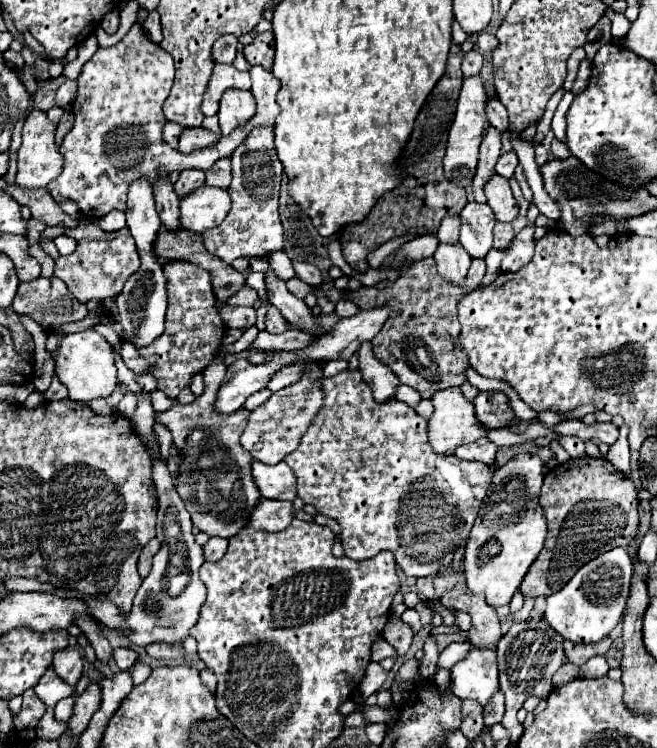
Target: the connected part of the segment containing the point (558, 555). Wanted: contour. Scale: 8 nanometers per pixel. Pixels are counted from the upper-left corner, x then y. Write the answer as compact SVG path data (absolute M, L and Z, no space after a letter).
M583 456L555 466L543 480L539 502L549 530L535 566L531 566L527 578L521 582L519 590L525 598L555 594L583 564L617 546L635 544L639 526L637 490L633 482L607 460Z

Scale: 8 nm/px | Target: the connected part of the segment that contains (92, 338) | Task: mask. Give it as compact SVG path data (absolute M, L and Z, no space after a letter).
M95 330L67 334L61 340L59 350L53 354L53 358L55 358L55 366L57 366L57 376L69 390L69 400L91 402L95 398L107 398L115 390L117 368L113 362L111 344Z

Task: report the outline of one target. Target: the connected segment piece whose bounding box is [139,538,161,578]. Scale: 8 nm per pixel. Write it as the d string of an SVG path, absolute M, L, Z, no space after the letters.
M153 538L153 540L141 550L141 556L139 556L139 574L141 574L143 578L149 574L149 570L151 570L151 558L153 558L153 554L159 550L159 546L161 546L161 542L159 542L157 538Z

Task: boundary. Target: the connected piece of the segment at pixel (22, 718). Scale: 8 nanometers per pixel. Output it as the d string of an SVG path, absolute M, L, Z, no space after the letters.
M27 690L23 694L23 708L19 710L19 714L13 716L15 730L23 732L23 730L35 728L43 714L45 714L45 704L37 698L37 694L33 690Z

